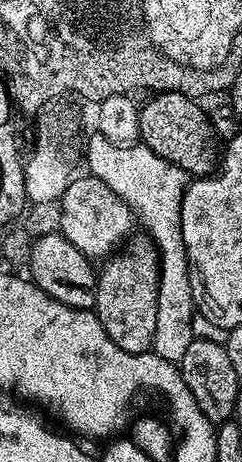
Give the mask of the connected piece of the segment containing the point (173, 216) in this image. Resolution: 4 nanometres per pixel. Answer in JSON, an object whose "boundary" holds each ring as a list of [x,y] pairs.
{"boundary":[[[136,142],[130,146],[102,146],[103,148],[91,148],[87,152],[86,171],[95,176],[117,198],[124,200],[131,208],[132,217],[143,223],[142,231],[149,237],[152,245],[159,253],[159,289],[157,290],[157,330],[153,330],[153,342],[150,351],[155,355],[177,362],[185,358],[185,350],[189,350],[189,342],[196,340],[193,334],[193,318],[197,315],[195,299],[193,298],[193,286],[189,274],[189,262],[185,242],[181,238],[181,202],[183,191],[187,189],[189,176],[175,164],[170,164],[165,158],[159,157],[153,150]]]}

